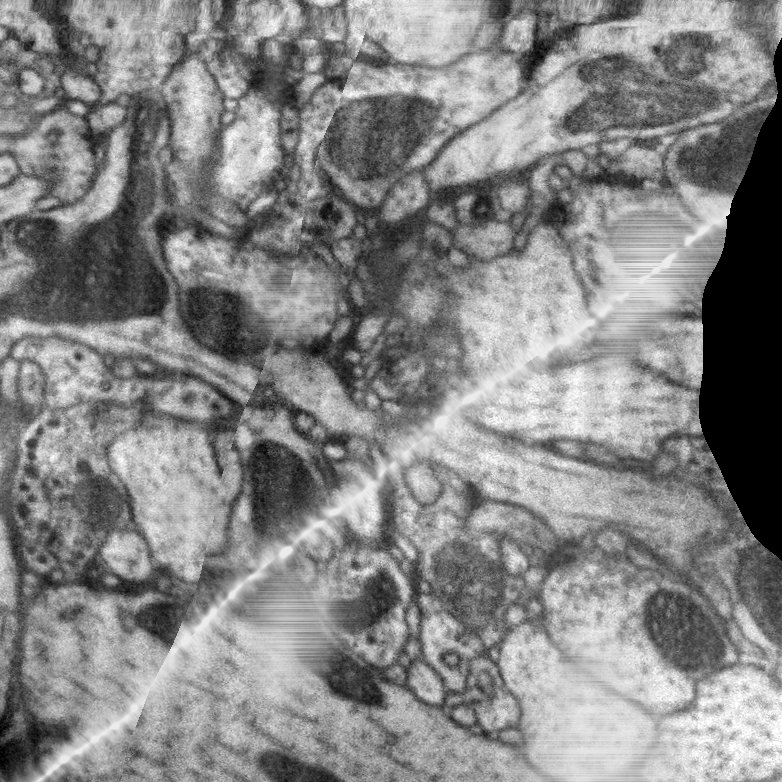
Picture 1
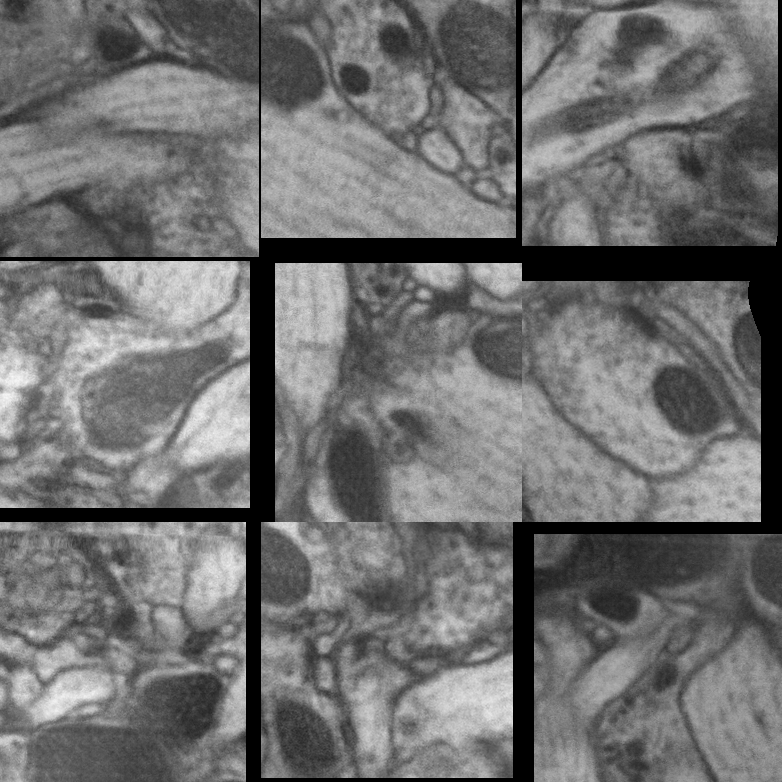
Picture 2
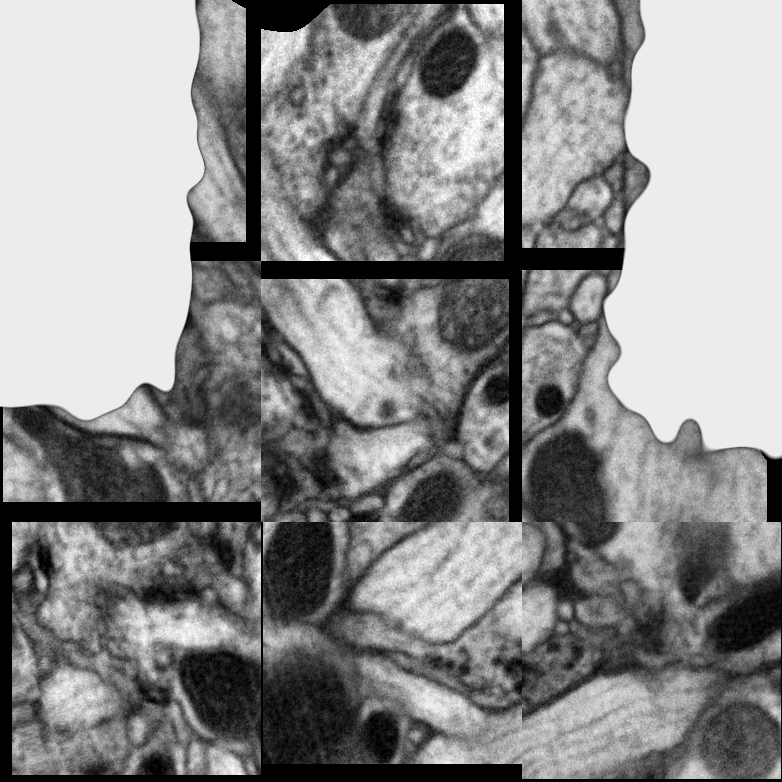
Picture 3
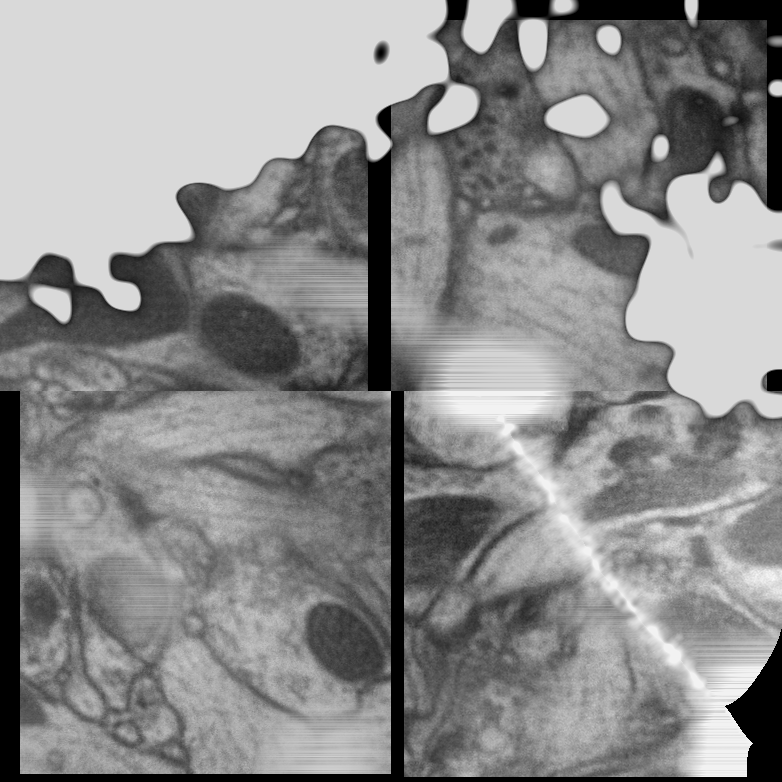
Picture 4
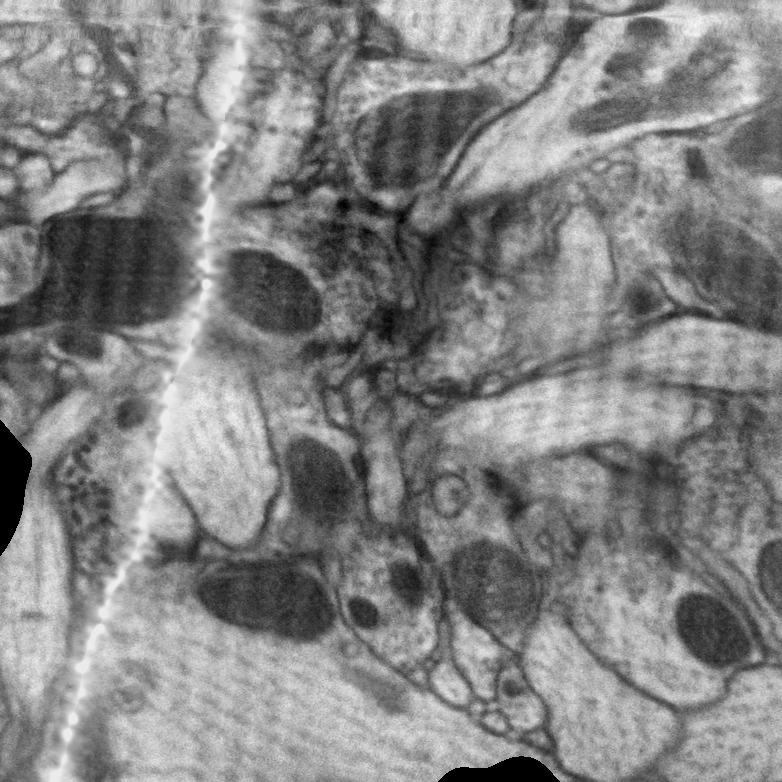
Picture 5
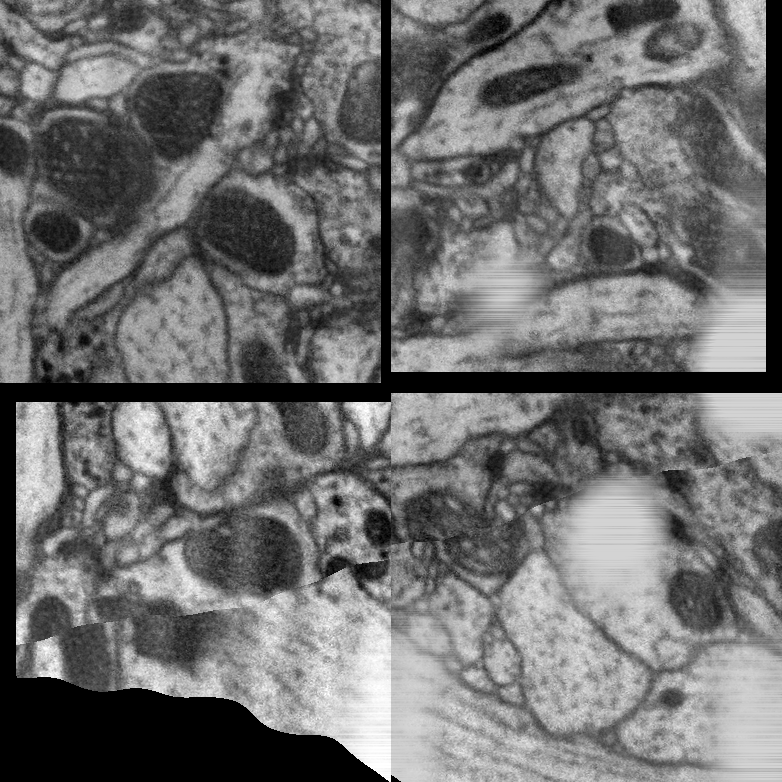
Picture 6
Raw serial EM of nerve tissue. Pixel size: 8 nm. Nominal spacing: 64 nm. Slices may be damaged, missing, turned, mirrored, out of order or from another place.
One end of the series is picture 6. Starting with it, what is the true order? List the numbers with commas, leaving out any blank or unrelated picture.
6, 3, 2, 5, 4, 1

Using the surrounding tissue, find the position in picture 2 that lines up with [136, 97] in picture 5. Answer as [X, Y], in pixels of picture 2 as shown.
[124, 607]

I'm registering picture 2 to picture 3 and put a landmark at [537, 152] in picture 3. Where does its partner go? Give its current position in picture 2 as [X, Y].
[559, 442]

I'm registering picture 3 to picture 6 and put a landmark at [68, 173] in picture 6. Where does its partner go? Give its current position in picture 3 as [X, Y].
[319, 753]

